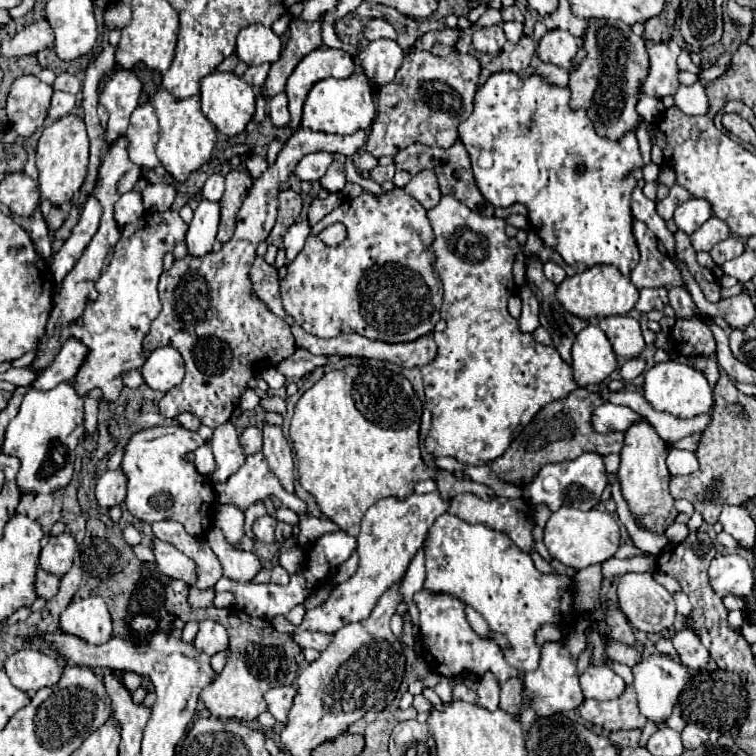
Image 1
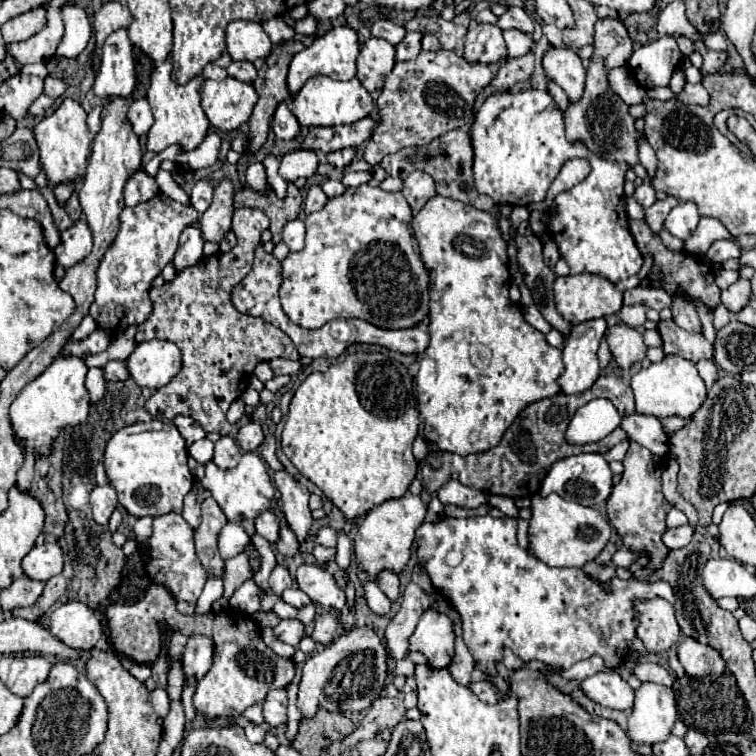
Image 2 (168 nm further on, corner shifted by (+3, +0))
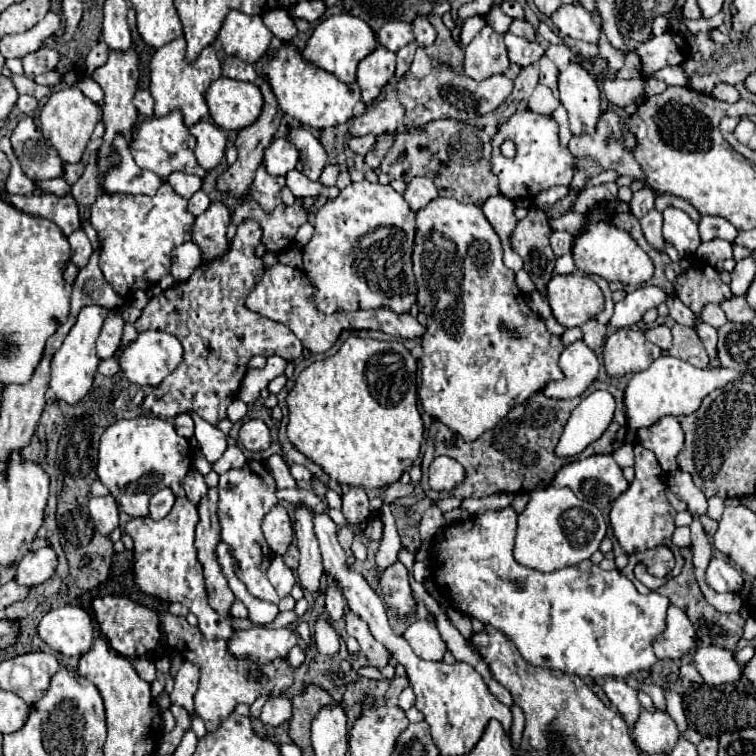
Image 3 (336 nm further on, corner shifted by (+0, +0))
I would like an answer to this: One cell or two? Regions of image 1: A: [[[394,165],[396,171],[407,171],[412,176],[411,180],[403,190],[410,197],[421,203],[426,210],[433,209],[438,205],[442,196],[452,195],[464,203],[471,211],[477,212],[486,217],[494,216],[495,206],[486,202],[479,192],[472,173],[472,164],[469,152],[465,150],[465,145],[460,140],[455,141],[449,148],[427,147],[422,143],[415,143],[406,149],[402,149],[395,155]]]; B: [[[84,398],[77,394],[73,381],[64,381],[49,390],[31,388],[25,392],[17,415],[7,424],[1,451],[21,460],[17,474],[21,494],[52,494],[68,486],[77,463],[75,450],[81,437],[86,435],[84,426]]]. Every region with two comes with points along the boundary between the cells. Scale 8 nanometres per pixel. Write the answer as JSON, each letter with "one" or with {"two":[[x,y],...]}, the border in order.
{"A":{"two":[[412,176],[422,168],[430,168],[434,172],[442,195]]},"B":"one"}

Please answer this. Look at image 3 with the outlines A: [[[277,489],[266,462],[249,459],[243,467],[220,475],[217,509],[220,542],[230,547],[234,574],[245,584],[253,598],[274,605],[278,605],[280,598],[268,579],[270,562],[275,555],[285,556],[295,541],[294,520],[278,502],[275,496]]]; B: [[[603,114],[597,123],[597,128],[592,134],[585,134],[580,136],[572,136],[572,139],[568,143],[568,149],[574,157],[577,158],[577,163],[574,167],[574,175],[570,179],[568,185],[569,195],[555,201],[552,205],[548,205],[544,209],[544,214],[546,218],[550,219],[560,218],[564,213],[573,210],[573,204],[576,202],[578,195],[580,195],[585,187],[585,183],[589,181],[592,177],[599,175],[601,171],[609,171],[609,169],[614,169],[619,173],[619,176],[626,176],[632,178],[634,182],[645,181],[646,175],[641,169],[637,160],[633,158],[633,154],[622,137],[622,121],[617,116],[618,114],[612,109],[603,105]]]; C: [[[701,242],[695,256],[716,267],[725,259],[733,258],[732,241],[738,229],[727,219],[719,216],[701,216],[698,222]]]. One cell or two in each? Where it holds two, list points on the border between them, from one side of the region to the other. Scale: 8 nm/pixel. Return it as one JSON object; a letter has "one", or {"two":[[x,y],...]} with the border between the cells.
{"A":{"two":[[277,501],[264,515],[261,522],[264,540],[274,555]]},"B":"one","C":{"two":[[702,242],[717,237],[731,242]]}}

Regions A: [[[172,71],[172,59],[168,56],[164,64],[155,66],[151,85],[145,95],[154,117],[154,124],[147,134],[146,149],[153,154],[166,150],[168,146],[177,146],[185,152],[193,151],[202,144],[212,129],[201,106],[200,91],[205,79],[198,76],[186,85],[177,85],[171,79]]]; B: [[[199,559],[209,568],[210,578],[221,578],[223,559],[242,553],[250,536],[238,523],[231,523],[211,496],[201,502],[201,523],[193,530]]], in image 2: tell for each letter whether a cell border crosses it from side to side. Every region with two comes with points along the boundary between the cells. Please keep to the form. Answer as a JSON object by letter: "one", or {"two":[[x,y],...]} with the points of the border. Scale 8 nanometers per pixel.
{"A":"one","B":{"two":[[229,522],[219,531],[216,541],[219,554],[223,558]]}}

